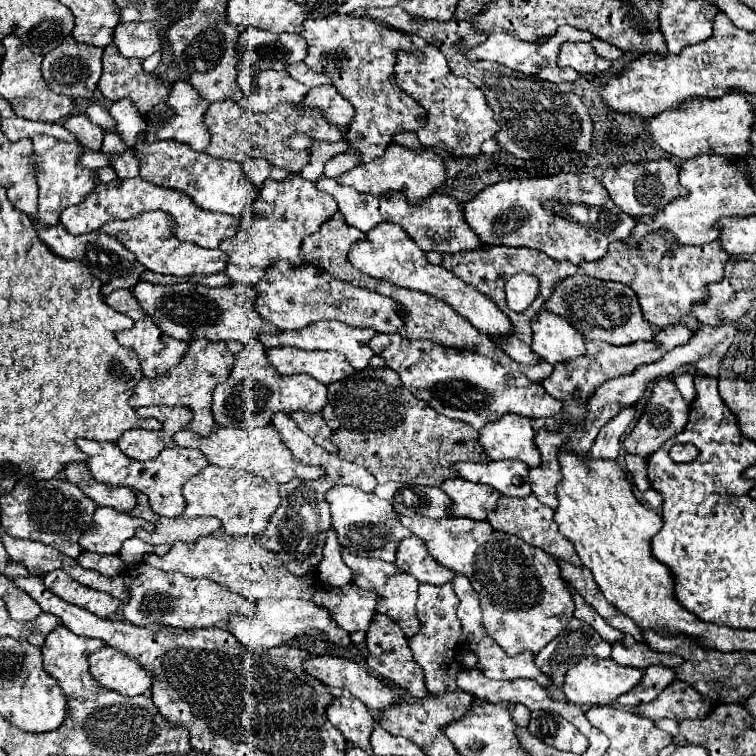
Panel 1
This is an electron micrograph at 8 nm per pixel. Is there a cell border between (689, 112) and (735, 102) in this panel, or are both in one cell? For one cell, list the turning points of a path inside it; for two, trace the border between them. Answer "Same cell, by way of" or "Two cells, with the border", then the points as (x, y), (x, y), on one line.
Same cell, by way of (728, 117)

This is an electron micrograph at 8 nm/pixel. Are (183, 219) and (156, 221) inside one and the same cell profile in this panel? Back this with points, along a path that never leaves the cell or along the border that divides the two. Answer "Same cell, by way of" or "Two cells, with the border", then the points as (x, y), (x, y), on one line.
Two cells, with the border (100, 230), (100, 227), (116, 219), (126, 220), (150, 211), (163, 211), (173, 219), (172, 231), (176, 239), (195, 243), (206, 249), (219, 248)

